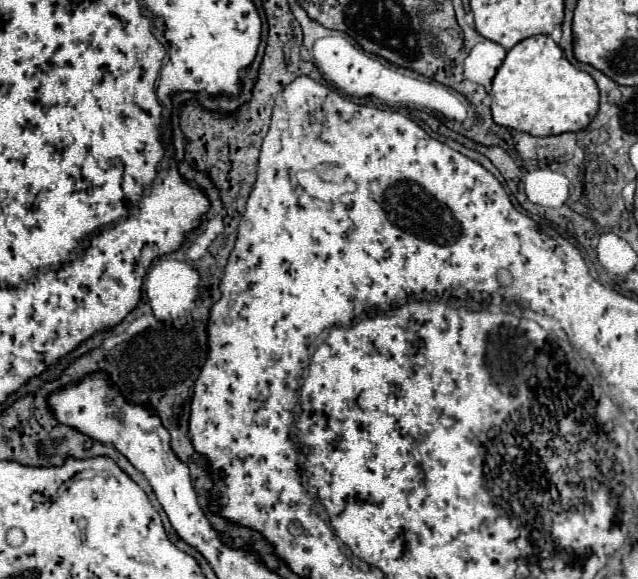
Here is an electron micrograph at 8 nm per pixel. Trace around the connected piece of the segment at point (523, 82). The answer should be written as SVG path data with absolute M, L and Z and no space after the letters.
M549 35L519 41L499 67L489 93L493 121L529 135L561 135L585 129L599 111L595 79L573 66Z

